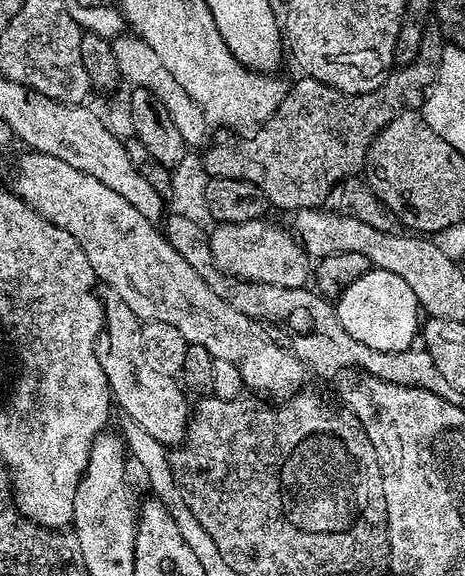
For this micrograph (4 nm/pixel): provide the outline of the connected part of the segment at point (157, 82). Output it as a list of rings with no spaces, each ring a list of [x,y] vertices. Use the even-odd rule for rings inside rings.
[[[125,33],[118,39],[115,37],[112,42],[121,77],[125,81],[127,78],[131,82],[129,84],[131,87],[152,92],[152,96],[156,96],[164,104],[164,108],[168,108],[172,122],[180,128],[180,136],[184,136],[187,147],[205,147],[208,142],[208,137],[206,138],[208,123],[202,110],[194,103],[192,96],[188,96],[188,92],[184,92],[184,88],[180,88],[180,84],[176,84],[176,76],[172,76],[172,72],[168,72],[168,68],[164,68],[160,56],[156,56],[156,52],[152,52],[149,44],[143,38],[139,38],[137,33]]]

